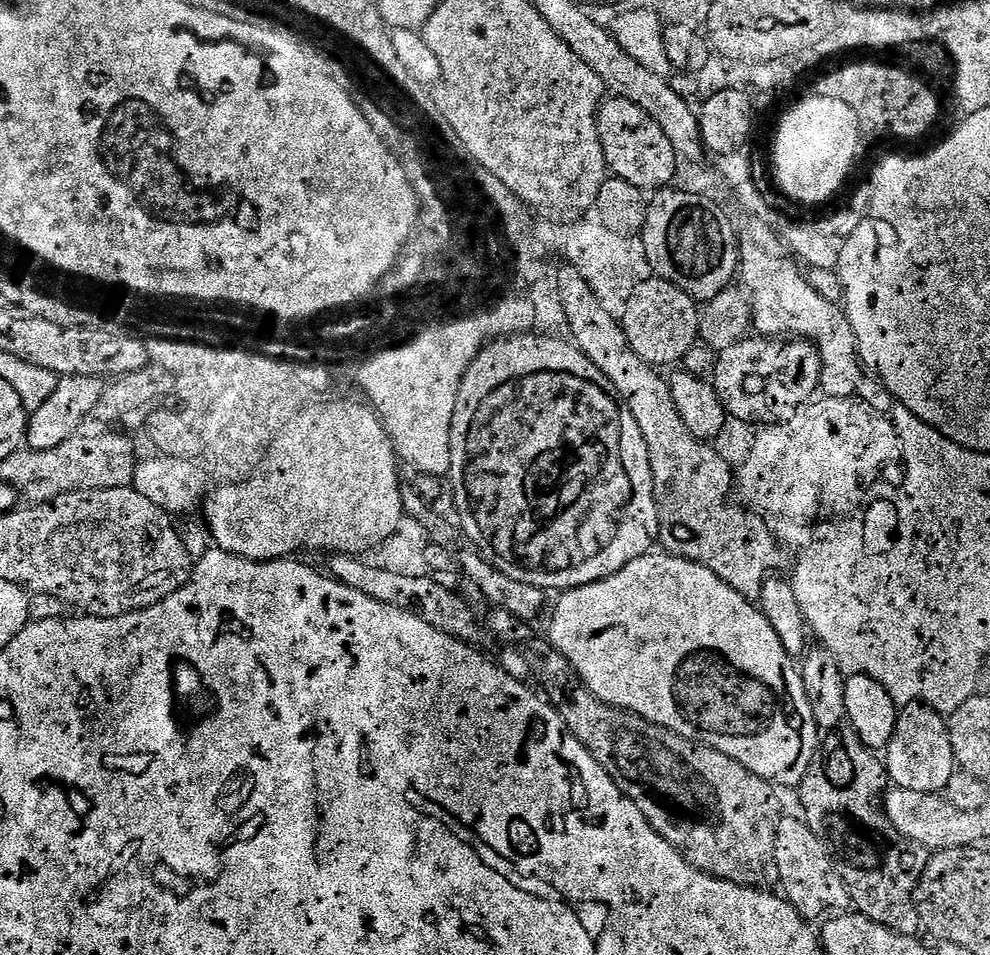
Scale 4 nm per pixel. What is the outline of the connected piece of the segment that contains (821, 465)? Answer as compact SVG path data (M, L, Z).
M830 396L817 399L815 402L807 403L800 409L800 411L794 413L794 415L783 424L771 424L771 431L764 432L764 436L760 436L759 440L756 440L756 445L752 450L752 456L749 456L748 464L743 466L744 480L740 480L739 484L744 484L744 496L748 496L748 500L752 500L752 504L760 504L760 508L768 509L772 518L778 518L778 516L781 516L784 520L832 522L837 518L847 517L849 513L855 509L852 507L859 502L860 491L863 490L864 483L866 483L871 476L878 475L879 472L895 458L895 456L897 459L899 452L900 439L898 438L896 428L892 424L891 419L889 419L885 413L874 410L874 406L870 406L865 400L859 399L855 396Z

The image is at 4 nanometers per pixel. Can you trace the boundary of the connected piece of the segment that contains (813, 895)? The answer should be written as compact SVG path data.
M784 814L780 817L774 838L774 858L778 862L778 874L780 875L779 887L788 901L809 922L817 922L816 920L820 919L823 921L833 914L847 913L852 908L852 899L848 893L848 888L844 885L844 879L841 878L839 871L834 867L829 845L825 843L822 836L819 836L820 834L817 829L805 824L799 815L788 816L788 814Z

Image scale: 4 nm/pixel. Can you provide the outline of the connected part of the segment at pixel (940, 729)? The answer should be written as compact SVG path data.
M905 704L899 709L896 729L886 749L886 776L897 788L943 793L958 770L948 733L948 721L928 704Z

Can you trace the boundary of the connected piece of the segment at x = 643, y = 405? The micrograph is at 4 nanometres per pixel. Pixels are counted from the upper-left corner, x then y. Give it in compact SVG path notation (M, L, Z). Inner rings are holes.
M561 288L557 294L565 311L566 328L572 331L571 339L576 347L610 378L612 387L621 396L627 411L638 422L649 446L650 466L653 468L653 490L656 492L657 508L660 511L659 543L665 544L667 551L674 556L682 556L695 564L706 566L718 574L734 590L738 590L749 598L759 597L764 581L773 571L774 558L782 552L772 537L773 529L761 519L748 520L748 516L740 516L740 512L732 512L728 504L724 504L724 496L728 496L728 464L716 452L711 443L700 440L690 430L686 430L686 422L682 422L682 414L678 414L678 406L674 406L672 385L667 379L659 376L657 369L638 356L626 334L624 325L619 319L612 317L605 301L597 295L595 289Z

